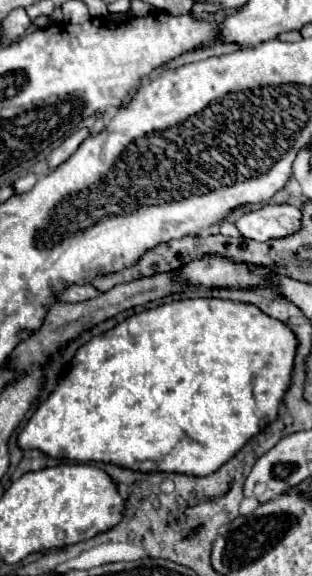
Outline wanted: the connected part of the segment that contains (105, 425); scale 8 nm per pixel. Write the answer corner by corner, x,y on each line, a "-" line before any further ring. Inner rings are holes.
188,298
188,300
176,300
140,314
134,314
126,318
124,322
116,324
112,330
104,332
102,336
94,336
88,344
80,346
70,372
60,380
56,390
36,408
32,418
28,420
26,428
22,430
22,436
18,434
18,446
22,450
28,448
40,448
44,454
60,460
78,460
78,462
112,462
130,470
162,470
162,472
178,472
188,476
208,476
216,472
220,466
224,466
230,458
234,458
240,448
252,436
262,432
272,420
278,416
278,408
284,402
284,392
288,392
288,380
292,380
292,364
296,358
296,336
292,336
292,330
286,324
280,324
280,320
272,320
270,316
264,316
254,304
242,304
232,300
220,300
220,298

